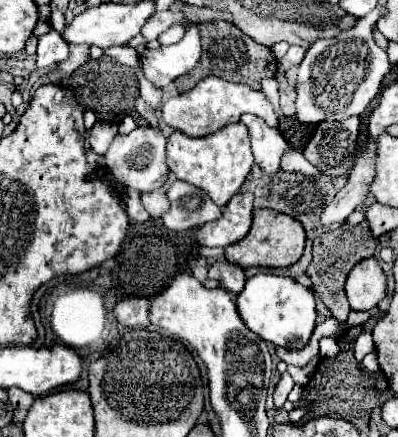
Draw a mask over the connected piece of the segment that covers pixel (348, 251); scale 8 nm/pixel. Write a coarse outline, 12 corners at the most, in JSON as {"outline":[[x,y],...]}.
{"outline":[[368,220],[314,240],[308,276],[334,318],[346,322],[348,272],[374,256]]}

